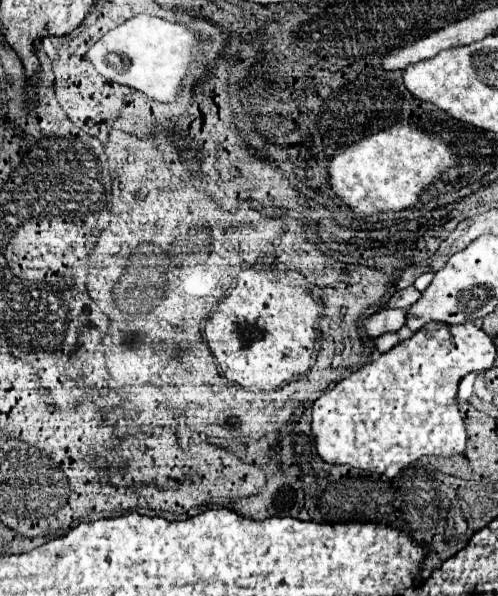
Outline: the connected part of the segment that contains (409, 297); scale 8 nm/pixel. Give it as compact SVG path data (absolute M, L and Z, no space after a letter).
M410 285L410 287L406 287L406 289L400 289L400 291L396 291L394 295L392 295L392 299L384 305L386 309L388 307L404 307L404 309L408 309L410 305L414 305L418 299L420 299L420 291L414 287L414 285Z

